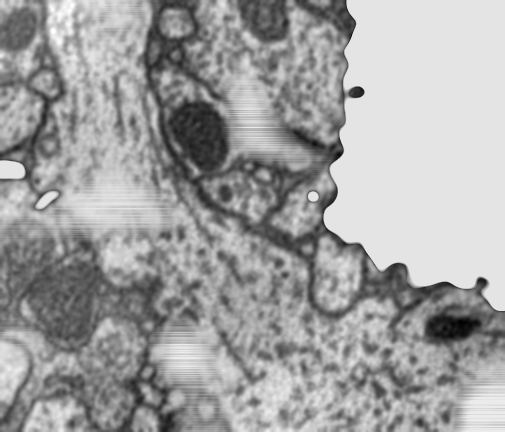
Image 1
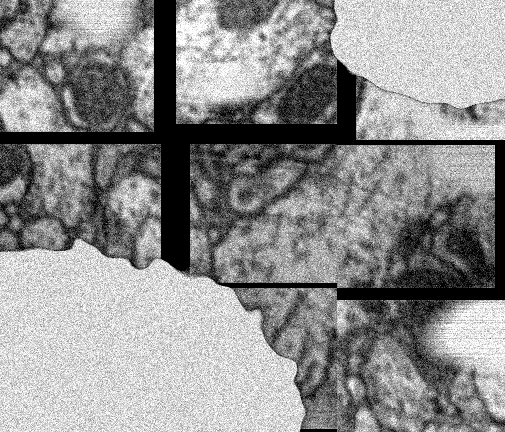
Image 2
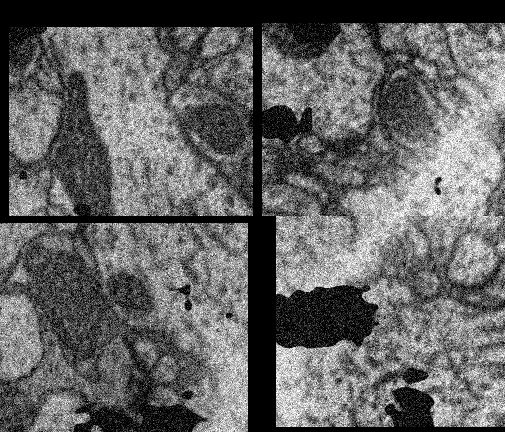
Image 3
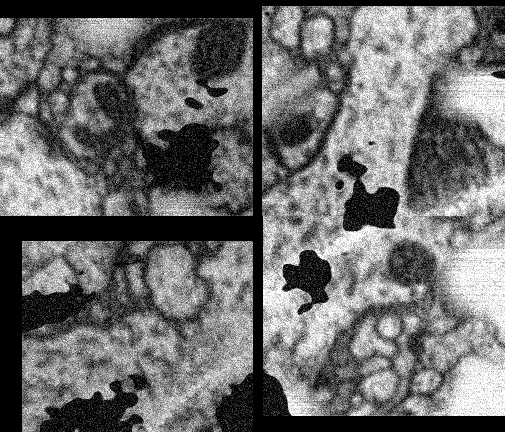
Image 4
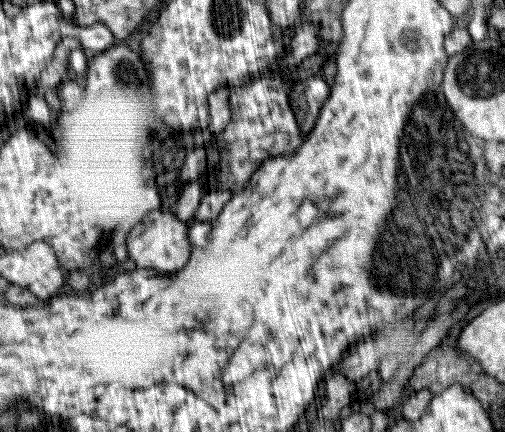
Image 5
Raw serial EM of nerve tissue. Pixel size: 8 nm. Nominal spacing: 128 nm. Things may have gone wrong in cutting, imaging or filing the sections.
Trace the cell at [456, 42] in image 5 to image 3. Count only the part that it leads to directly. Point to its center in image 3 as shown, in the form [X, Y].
[47, 77]

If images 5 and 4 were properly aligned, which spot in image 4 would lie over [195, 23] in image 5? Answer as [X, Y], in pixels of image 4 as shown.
[183, 60]

